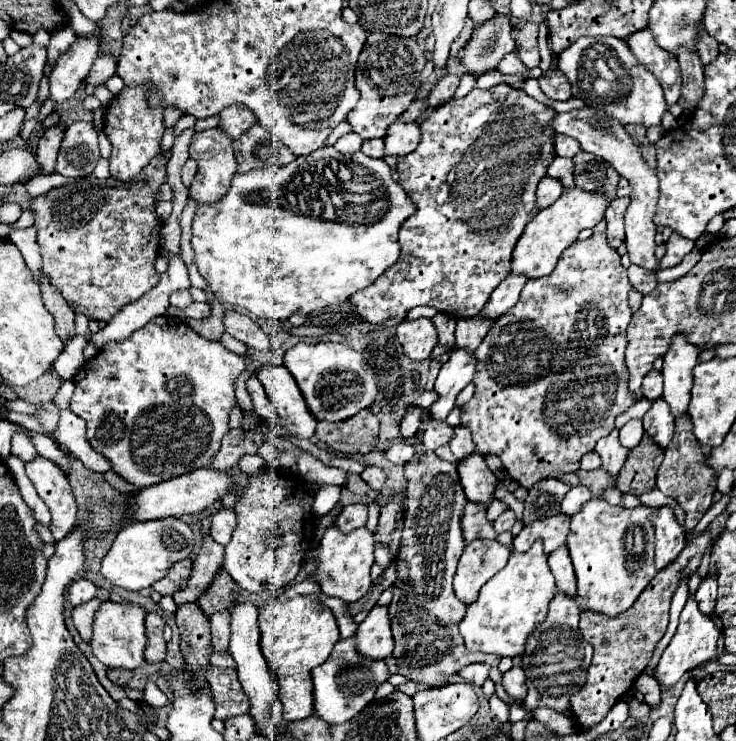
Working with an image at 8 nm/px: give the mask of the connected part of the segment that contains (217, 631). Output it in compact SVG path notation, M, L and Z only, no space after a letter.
M218 611L210 617L210 629L212 629L212 647L218 653L228 651L230 643L230 621L228 611Z

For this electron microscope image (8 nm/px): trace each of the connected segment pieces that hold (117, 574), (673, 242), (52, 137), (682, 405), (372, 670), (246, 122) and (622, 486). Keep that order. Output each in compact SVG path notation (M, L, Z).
M176 517L126 525L116 533L116 539L108 555L102 559L102 575L116 587L140 591L144 587L152 587L160 577L168 573L168 569L176 561L190 557L192 549L194 549L194 533L188 523Z
M672 233L670 241L666 243L666 255L664 255L664 259L660 261L660 267L662 267L662 269L668 269L668 267L678 265L678 263L692 251L692 247L694 247L694 241L684 239L684 237L680 237L678 233Z
M50 127L38 141L38 149L36 149L36 161L40 165L40 175L50 175L54 173L56 167L56 155L60 149L60 141L62 141L64 131L60 127Z
M682 335L672 339L668 353L664 355L664 401L670 405L674 417L682 417L690 403L692 369L698 363L698 349L690 345Z
M342 639L336 643L330 657L316 669L312 669L314 679L314 703L316 715L330 725L340 725L360 713L366 705L374 701L380 683L388 681L390 671L384 661L372 661L370 657L360 657L356 653L356 639Z
M232 105L220 113L220 127L232 139L238 139L254 123L256 123L256 115L250 109L244 109L244 105Z
M644 435L640 445L634 447L616 479L616 487L622 493L644 495L656 487L656 471L660 467L664 451L654 443L650 435Z

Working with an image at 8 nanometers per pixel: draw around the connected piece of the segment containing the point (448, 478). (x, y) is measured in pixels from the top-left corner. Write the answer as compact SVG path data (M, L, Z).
M424 453L406 463L404 469L408 479L406 519L398 547L398 581L392 585L394 599L390 603L390 621L396 643L394 657L402 675L410 677L414 683L438 687L444 685L452 673L458 673L470 663L498 665L500 657L466 651L462 637L456 633L458 623L466 613L466 605L456 597L452 577L466 545L460 517L468 503L456 465L440 461L434 453Z

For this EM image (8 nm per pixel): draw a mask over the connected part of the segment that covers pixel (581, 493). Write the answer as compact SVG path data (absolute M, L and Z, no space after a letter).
M584 485L572 487L572 489L566 493L566 497L564 497L562 505L560 505L560 511L566 513L566 515L576 515L590 499L592 499L592 493L590 493L588 487L584 487Z

